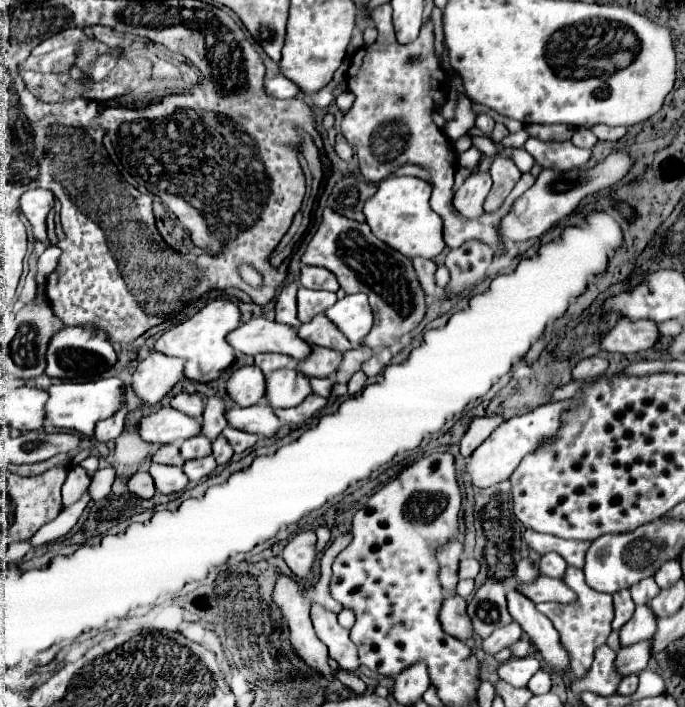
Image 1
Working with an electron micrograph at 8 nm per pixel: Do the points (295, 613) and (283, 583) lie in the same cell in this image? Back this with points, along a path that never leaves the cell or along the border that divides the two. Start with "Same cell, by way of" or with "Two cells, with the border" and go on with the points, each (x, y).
Same cell, by way of (293, 598)

